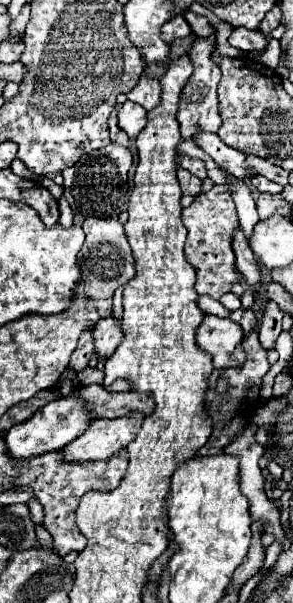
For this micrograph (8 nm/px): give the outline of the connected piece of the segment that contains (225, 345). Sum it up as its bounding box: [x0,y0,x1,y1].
[195,315,243,369]

